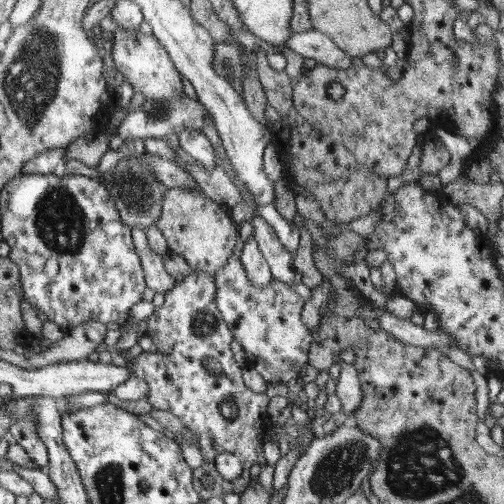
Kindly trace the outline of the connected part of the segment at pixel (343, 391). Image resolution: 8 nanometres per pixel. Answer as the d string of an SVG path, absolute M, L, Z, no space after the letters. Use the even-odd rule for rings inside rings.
M340 359L340 366L342 366L342 369L338 378L336 395L341 400L342 410L348 414L360 407L364 392L362 392L362 384L356 367L347 364L343 359Z

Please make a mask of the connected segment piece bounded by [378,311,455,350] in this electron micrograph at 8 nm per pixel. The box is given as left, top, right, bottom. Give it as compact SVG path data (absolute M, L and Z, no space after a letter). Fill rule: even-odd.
M388 311L380 314L378 324L382 330L386 330L387 334L395 340L414 347L426 347L429 350L434 349L434 345L455 348L453 346L455 341L449 335L446 335L446 332L425 330L423 326L415 325L409 318L398 317Z

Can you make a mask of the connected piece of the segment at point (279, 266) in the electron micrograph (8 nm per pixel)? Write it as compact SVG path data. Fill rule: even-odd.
M256 215L250 218L250 223L254 227L253 234L258 241L258 249L271 268L272 277L284 284L302 283L302 274L294 266L295 254L282 246L274 228L264 218Z

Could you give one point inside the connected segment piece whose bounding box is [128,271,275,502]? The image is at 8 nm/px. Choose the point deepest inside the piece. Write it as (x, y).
(194, 375)

